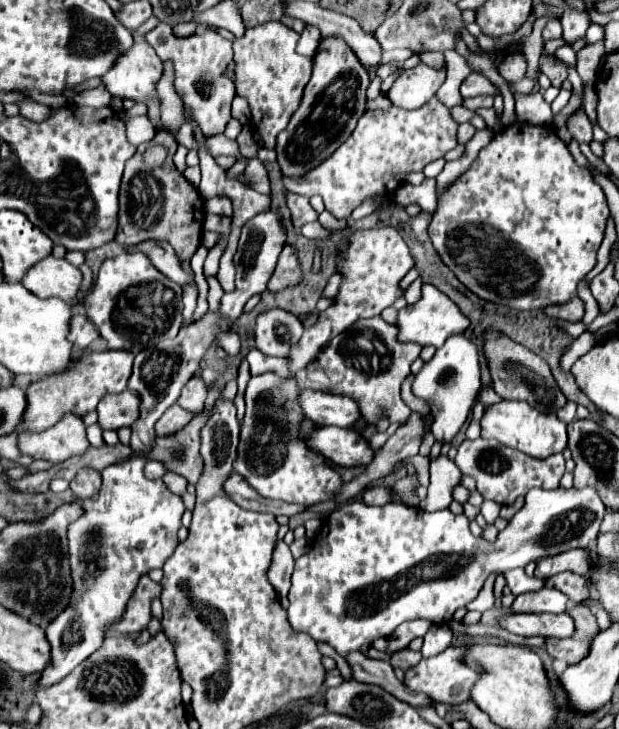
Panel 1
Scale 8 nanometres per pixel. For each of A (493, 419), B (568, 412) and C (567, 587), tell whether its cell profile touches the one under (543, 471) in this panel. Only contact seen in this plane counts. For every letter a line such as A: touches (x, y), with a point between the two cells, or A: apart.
A: touches (518, 450)
B: apart
C: apart

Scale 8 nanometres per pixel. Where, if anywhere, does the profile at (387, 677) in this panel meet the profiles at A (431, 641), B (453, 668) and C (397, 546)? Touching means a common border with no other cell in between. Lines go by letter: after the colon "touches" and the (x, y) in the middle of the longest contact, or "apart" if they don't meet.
A: apart
B: touches (418, 692)
C: touches (351, 651)

